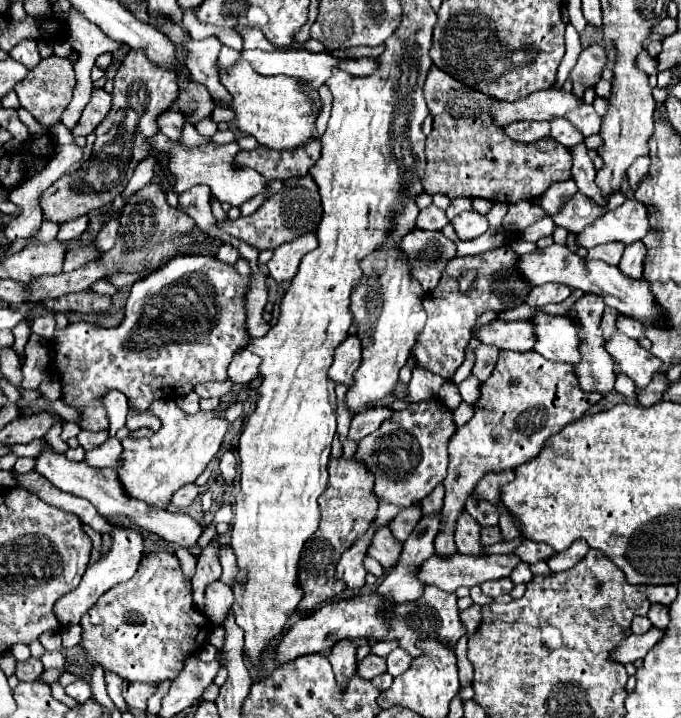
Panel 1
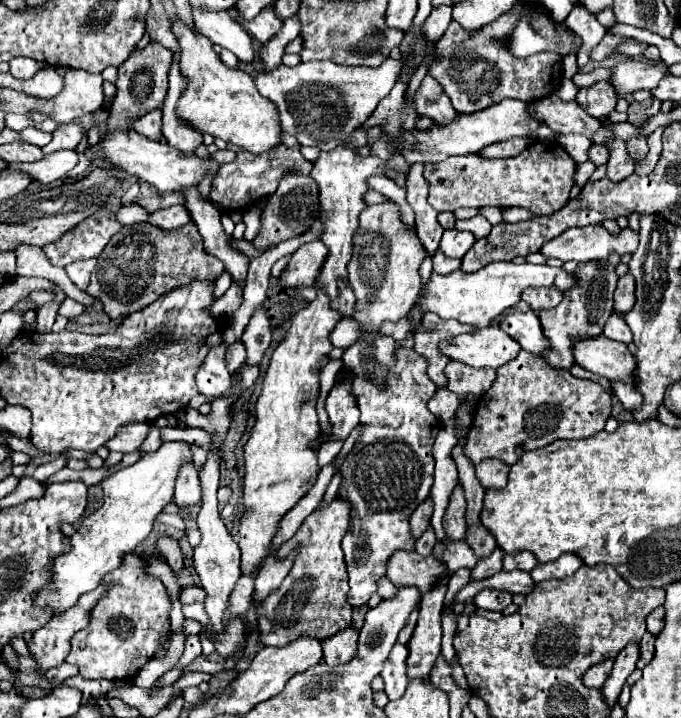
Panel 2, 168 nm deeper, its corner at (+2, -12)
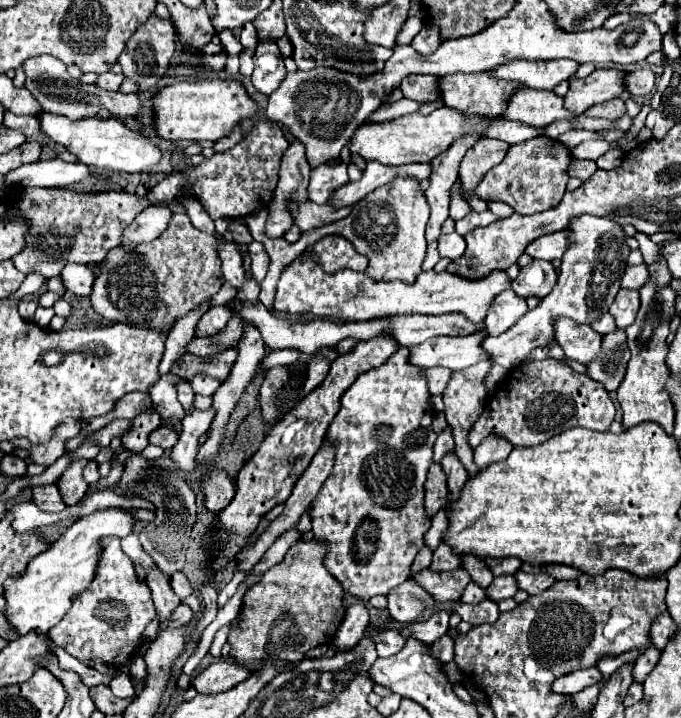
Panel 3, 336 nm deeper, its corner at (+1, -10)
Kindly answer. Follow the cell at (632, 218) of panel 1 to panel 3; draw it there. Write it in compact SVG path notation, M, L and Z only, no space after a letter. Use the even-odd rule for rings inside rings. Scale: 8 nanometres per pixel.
M560 230L556 234L536 238L536 242L532 242L532 246L528 246L526 254L530 254L532 258L542 258L542 260L562 258L570 246L570 234L572 234L570 230Z

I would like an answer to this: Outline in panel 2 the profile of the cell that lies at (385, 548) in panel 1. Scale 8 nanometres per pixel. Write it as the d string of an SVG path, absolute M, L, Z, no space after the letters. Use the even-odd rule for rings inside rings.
M405 550L395 552L387 564L387 578L395 586L415 586L419 588L419 592L427 592L427 588L431 588L431 584L435 584L435 580L443 576L443 572L445 566L435 560L435 556L423 558L417 552Z

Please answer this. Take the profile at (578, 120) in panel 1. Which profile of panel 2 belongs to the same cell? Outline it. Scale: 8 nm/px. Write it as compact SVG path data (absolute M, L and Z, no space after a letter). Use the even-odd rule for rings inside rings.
M557 94L531 102L527 112L531 112L535 120L547 124L557 134L577 132L591 138L601 128L601 122L597 118L587 116L587 112L583 112L583 108L579 108L575 100L563 102Z

